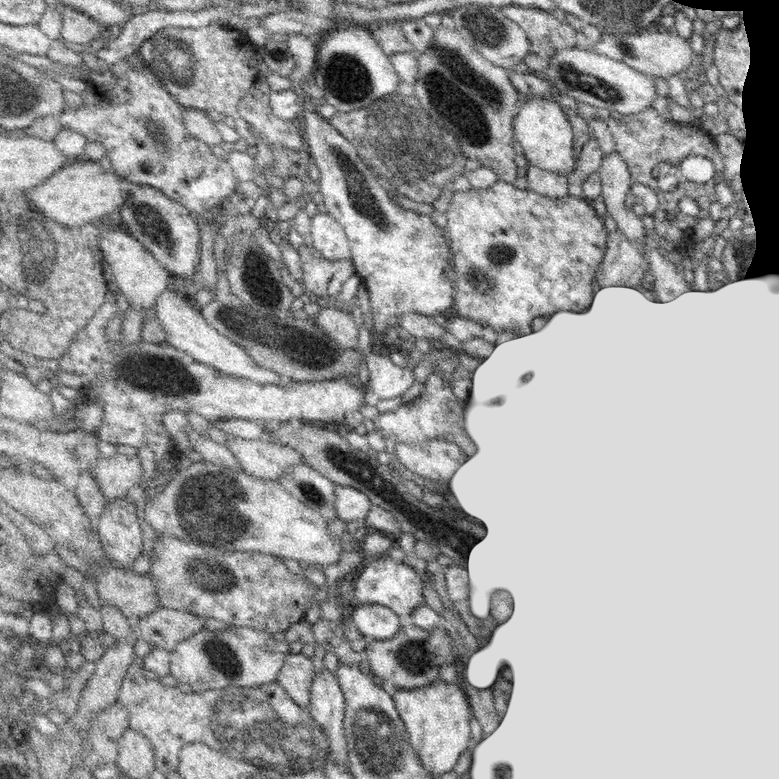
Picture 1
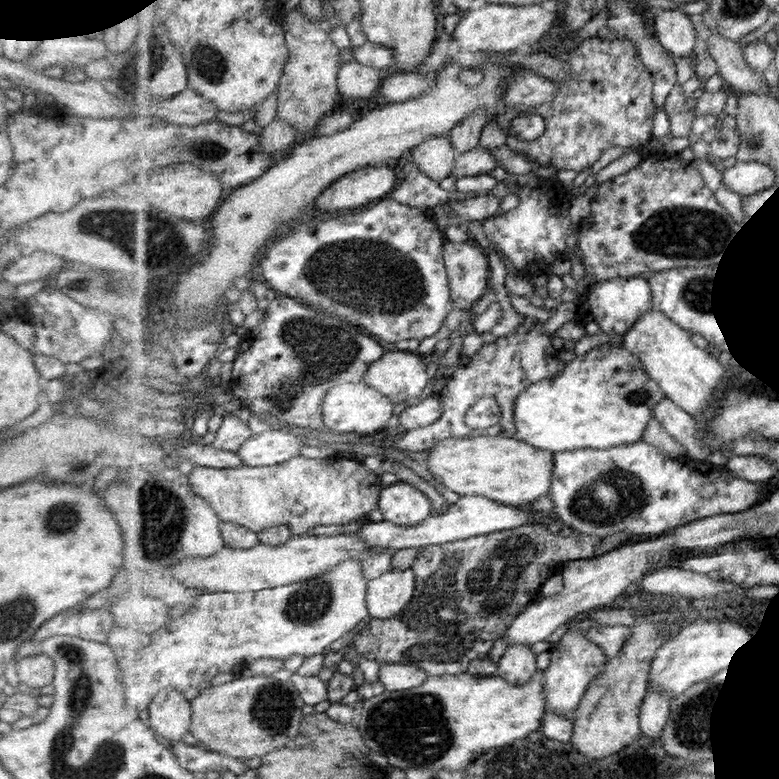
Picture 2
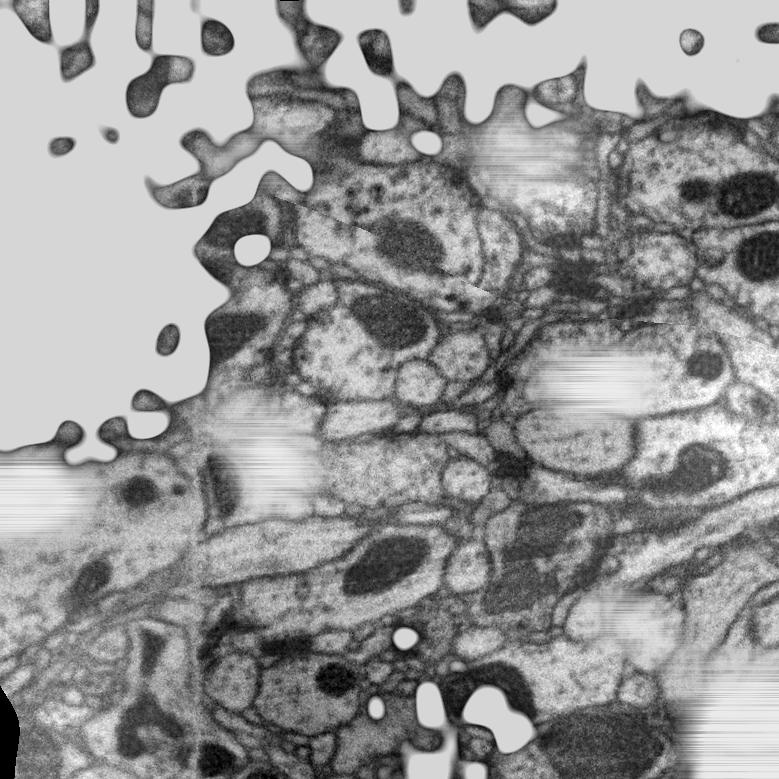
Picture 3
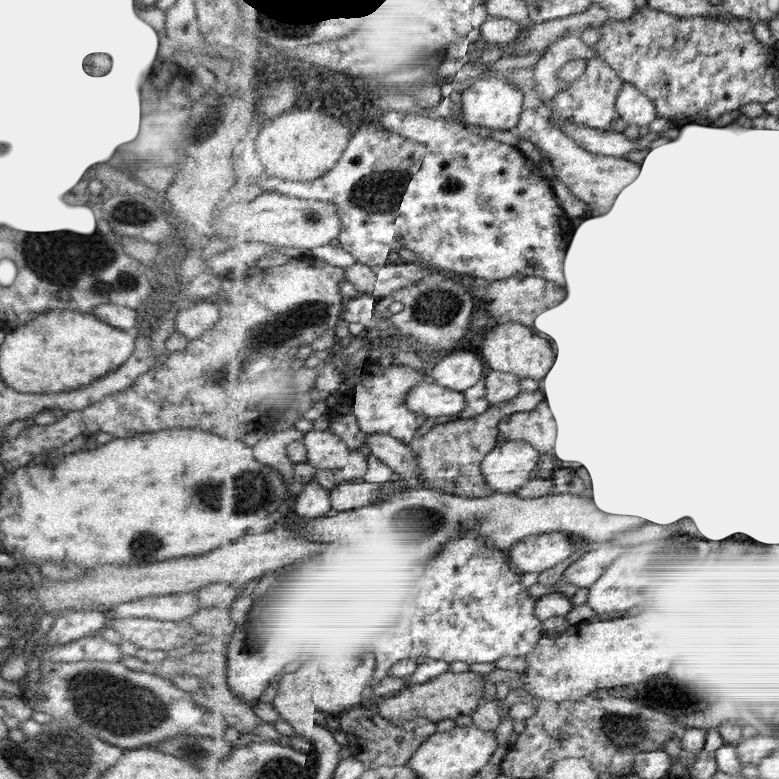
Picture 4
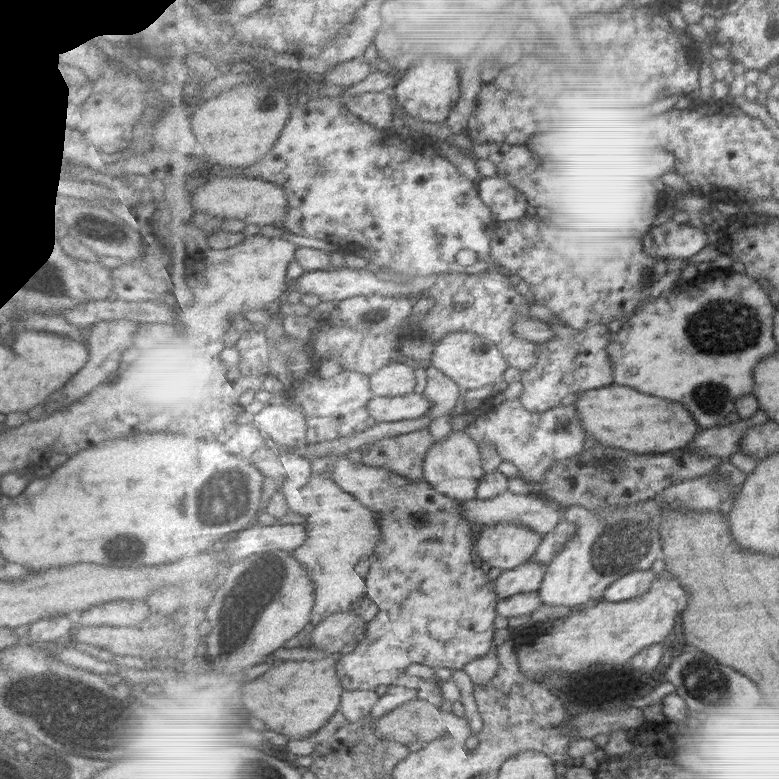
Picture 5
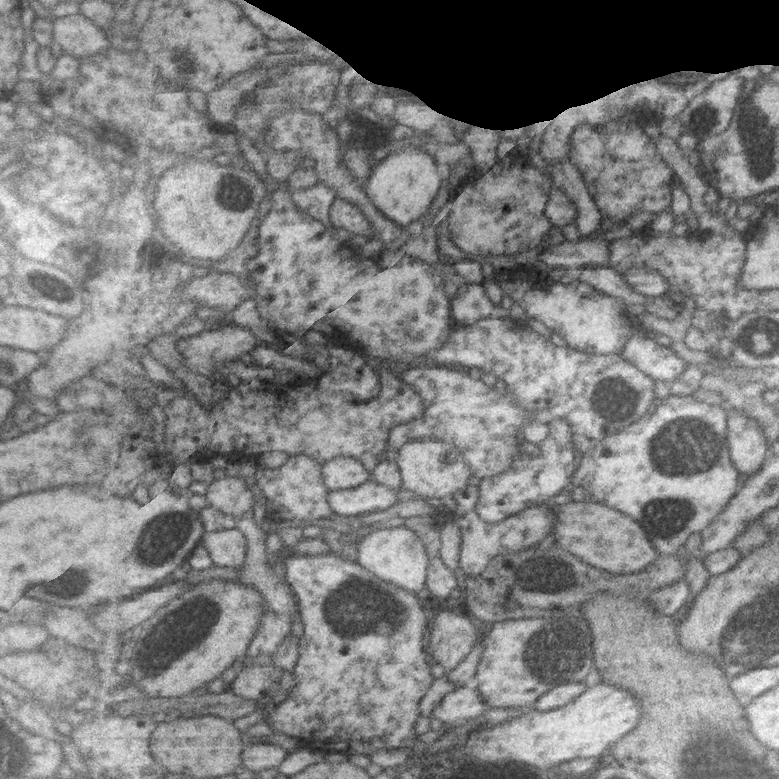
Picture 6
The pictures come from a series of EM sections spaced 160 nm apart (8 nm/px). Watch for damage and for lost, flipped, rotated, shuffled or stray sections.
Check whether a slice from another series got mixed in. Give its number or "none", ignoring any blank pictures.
1

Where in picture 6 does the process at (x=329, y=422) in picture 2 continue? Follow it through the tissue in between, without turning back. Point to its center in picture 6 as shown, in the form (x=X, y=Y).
(x=345, y=473)

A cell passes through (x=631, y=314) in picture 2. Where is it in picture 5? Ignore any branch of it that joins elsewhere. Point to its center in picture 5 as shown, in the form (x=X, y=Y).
(x=674, y=240)

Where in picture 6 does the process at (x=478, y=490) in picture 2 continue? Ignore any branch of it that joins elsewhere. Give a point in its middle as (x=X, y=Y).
(x=608, y=540)

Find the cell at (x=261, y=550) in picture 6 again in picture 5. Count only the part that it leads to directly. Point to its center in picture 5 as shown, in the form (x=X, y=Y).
(x=333, y=531)

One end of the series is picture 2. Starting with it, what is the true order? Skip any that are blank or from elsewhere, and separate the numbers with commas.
2, 3, 4, 5, 6

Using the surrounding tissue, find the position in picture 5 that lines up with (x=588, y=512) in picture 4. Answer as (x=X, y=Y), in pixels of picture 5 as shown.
(x=533, y=510)

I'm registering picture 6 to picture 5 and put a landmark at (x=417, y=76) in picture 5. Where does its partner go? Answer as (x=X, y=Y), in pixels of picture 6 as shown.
(x=381, y=186)

